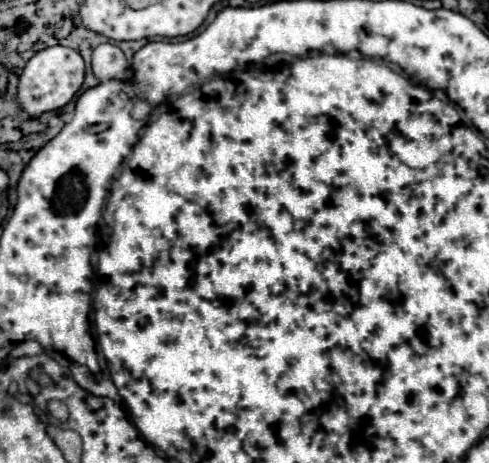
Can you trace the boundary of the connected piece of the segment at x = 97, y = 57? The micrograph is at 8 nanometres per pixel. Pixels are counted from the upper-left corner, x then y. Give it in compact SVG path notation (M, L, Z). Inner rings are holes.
M106 42L106 44L100 44L98 48L94 48L94 52L92 52L92 72L100 82L106 82L106 80L126 82L134 76L130 60L112 42Z

